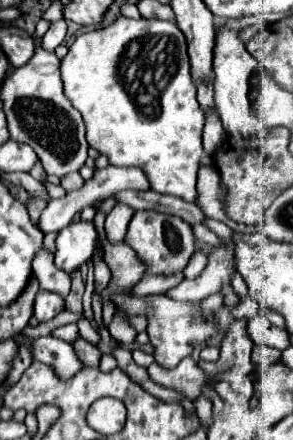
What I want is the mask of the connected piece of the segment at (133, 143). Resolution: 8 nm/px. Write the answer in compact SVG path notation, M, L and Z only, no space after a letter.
M121 16L111 26L77 36L69 54L61 60L61 78L65 96L83 114L87 126L87 142L109 158L113 166L137 166L161 194L179 196L195 202L195 182L199 160L205 156L201 144L203 110L195 98L195 86L189 72L189 56L183 32L175 22L167 20L131 20Z

